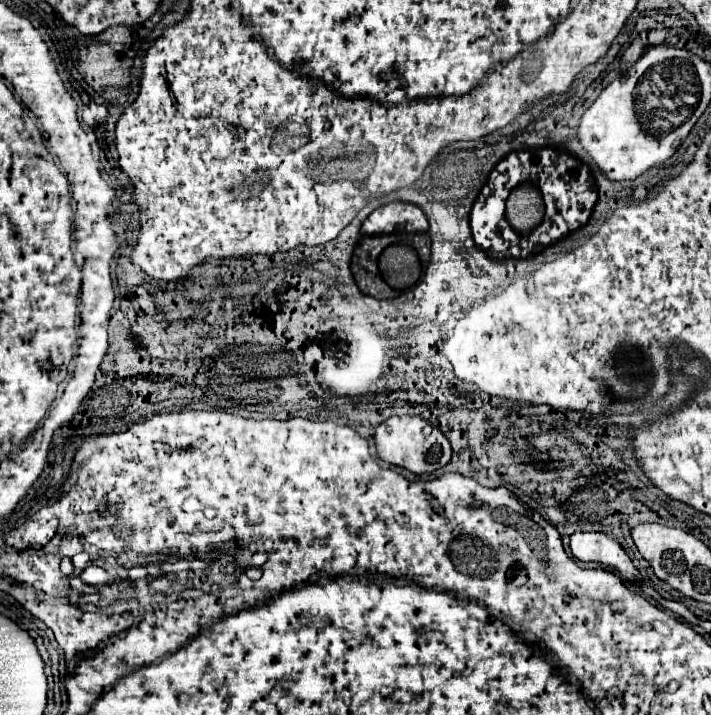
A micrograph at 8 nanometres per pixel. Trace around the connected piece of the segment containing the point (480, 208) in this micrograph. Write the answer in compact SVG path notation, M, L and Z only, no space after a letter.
M510 178L504 188L491 188L494 179L489 179L473 204L470 227L475 243L487 249L488 240L494 239L495 232L510 245L517 238L511 227L500 227L505 221L505 202L511 190L517 185Z

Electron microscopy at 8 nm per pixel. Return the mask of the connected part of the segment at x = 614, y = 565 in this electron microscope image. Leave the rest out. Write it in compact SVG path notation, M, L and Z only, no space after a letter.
M578 530L570 536L570 548L574 558L580 562L596 562L610 570L616 570L620 576L628 580L640 578L640 572L634 568L630 556L624 548L610 536L602 532L584 532Z

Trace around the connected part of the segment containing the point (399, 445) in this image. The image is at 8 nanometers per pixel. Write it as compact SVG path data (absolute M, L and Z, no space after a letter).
M390 416L376 428L376 450L380 458L388 464L402 466L414 474L432 474L450 462L450 442L448 438L430 422L420 416Z

